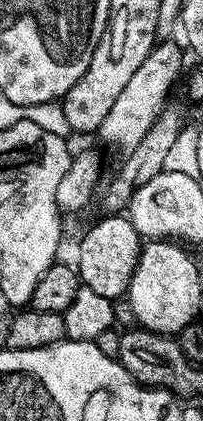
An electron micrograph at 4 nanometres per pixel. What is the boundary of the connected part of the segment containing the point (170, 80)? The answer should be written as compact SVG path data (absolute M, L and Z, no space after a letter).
M162 40L148 53L142 66L131 75L130 82L123 87L122 93L115 99L110 114L100 123L98 139L121 148L125 153L134 150L143 141L144 135L154 125L163 107L169 103L169 93L175 81L180 80L185 69L185 66L183 67L185 49L179 41L178 43L176 41L178 40Z

